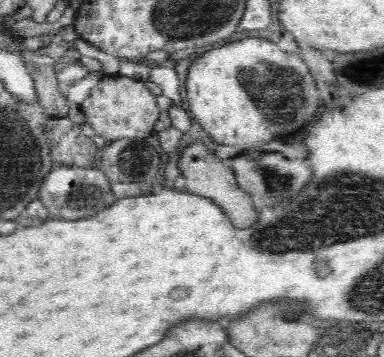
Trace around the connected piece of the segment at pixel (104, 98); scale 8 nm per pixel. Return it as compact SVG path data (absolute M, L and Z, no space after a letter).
M103 76L92 88L88 99L82 105L85 120L108 142L121 138L153 139L154 124L163 114L157 105L157 97L144 85L128 76Z

